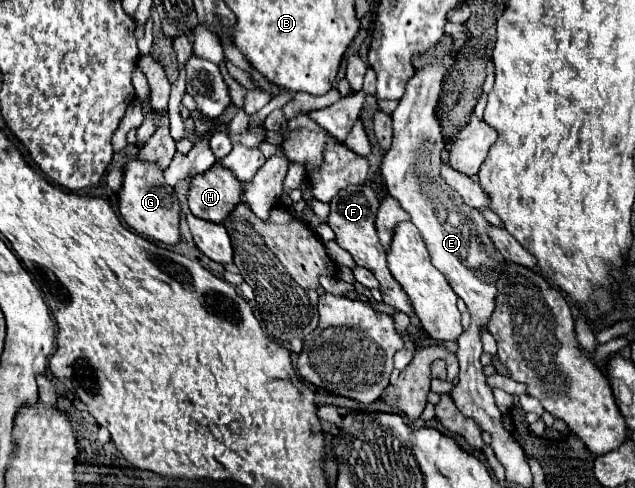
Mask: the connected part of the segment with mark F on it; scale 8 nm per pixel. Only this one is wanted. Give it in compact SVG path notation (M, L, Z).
M348 186L346 190L340 190L332 204L330 204L330 216L328 216L328 224L330 228L334 230L336 234L336 242L338 246L342 246L346 252L350 252L350 256L354 258L354 262L358 266L364 266L368 268L376 280L380 282L380 292L382 292L382 302L408 314L410 318L414 316L414 308L410 304L410 298L408 294L402 290L402 286L392 278L388 266L386 266L386 250L382 248L380 240L378 240L378 234L376 234L376 226L374 226L374 220L376 220L376 212L378 212L378 206L380 206L380 200L376 198L374 190L370 186Z

